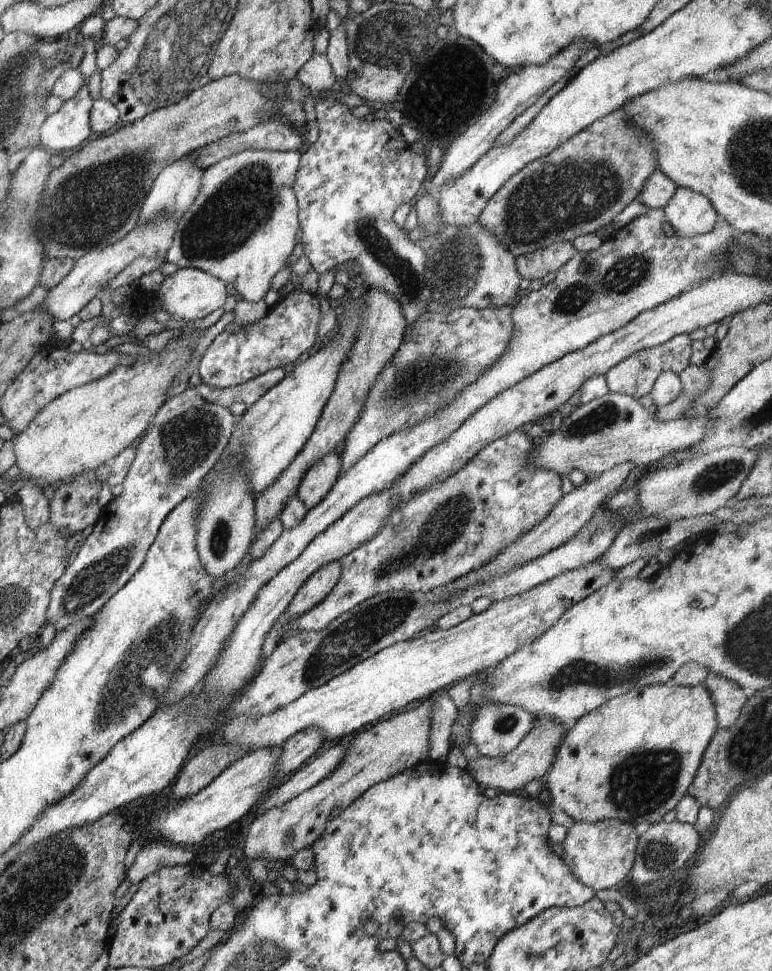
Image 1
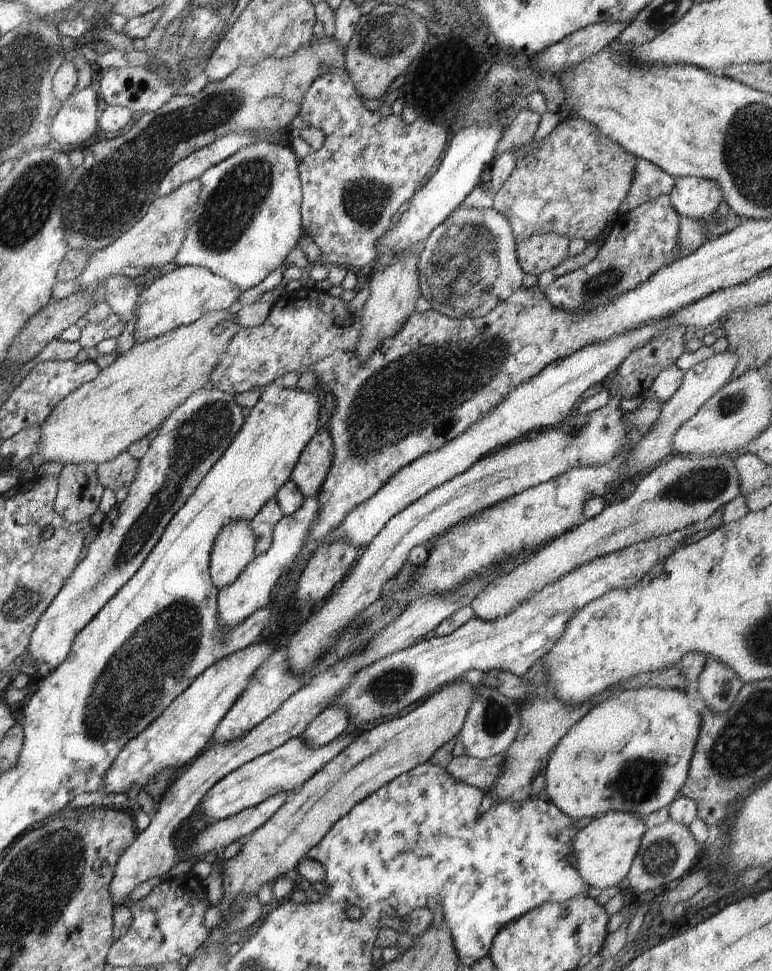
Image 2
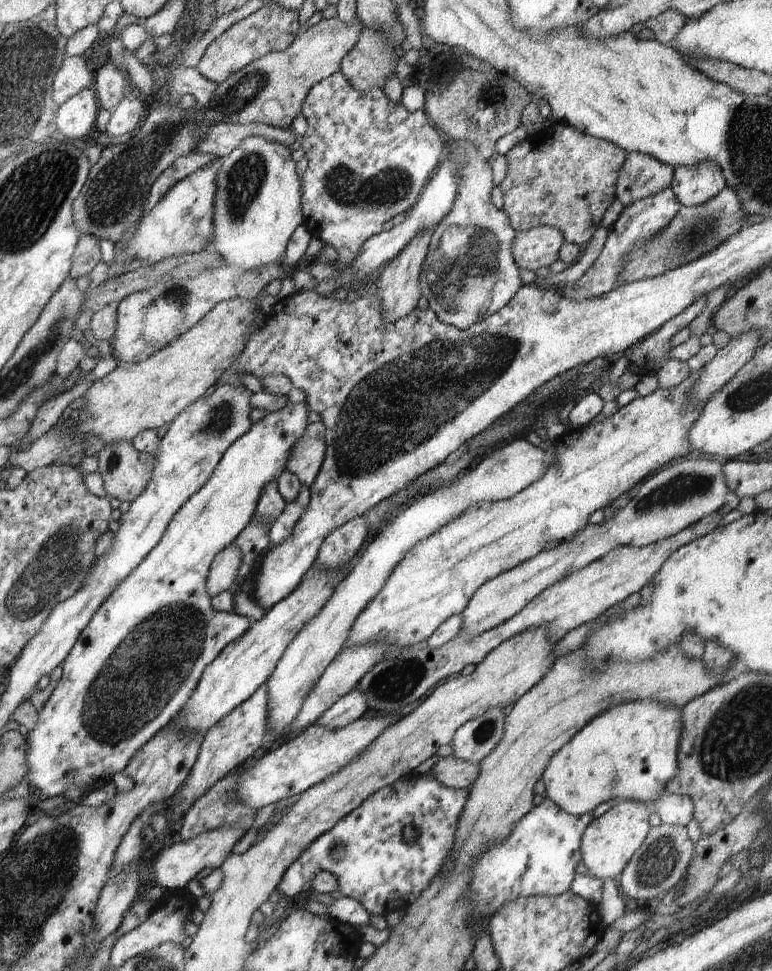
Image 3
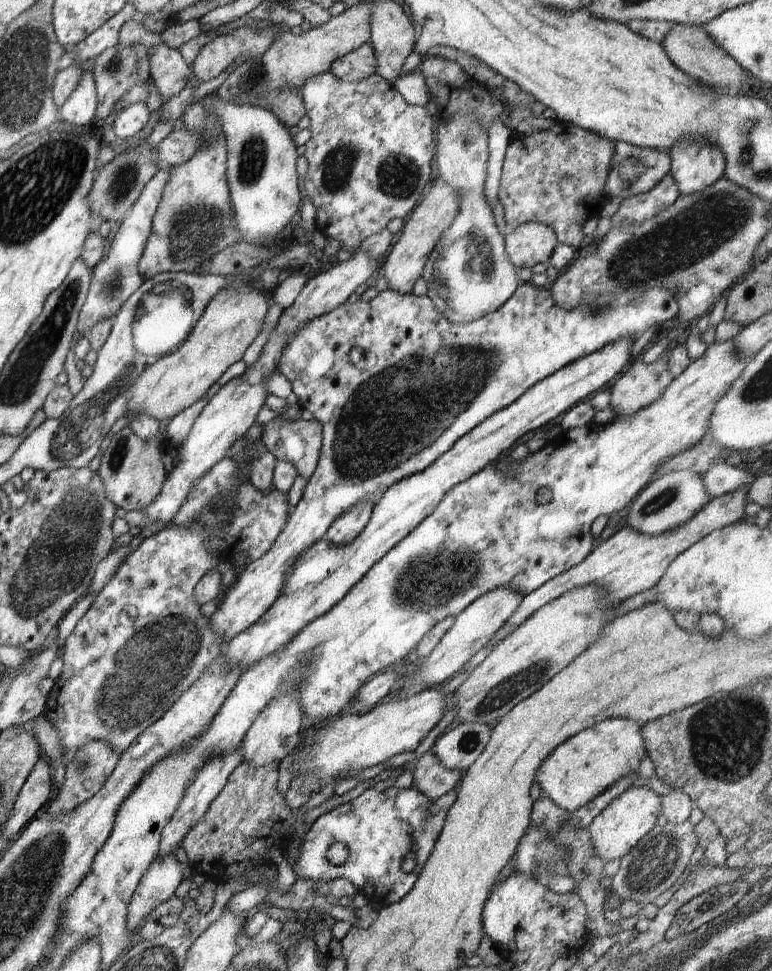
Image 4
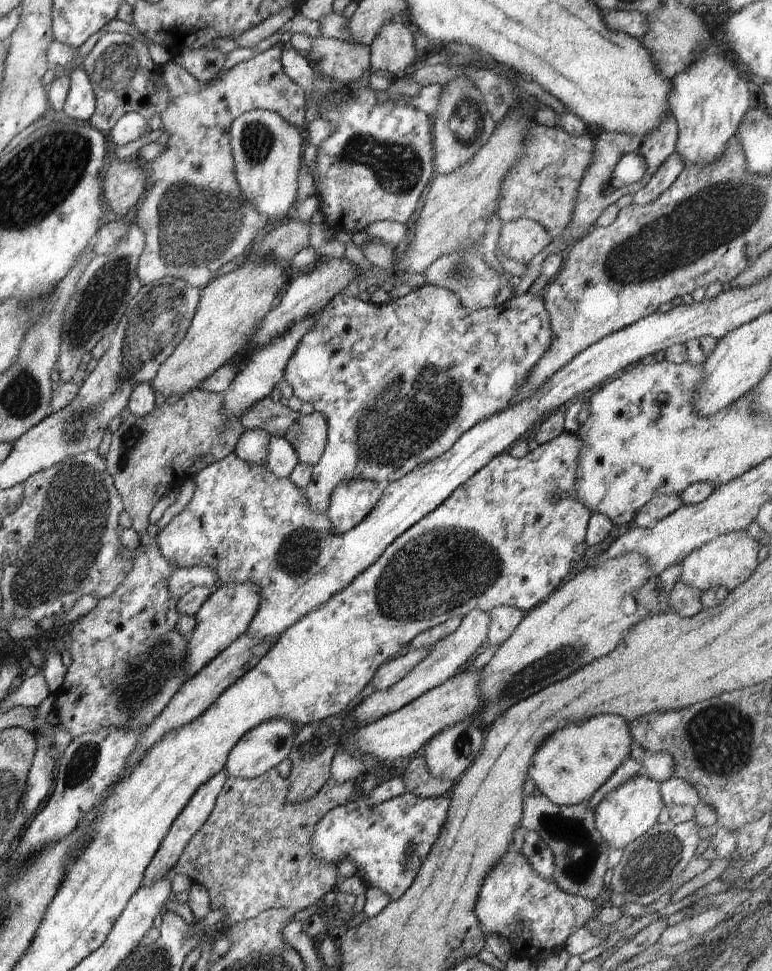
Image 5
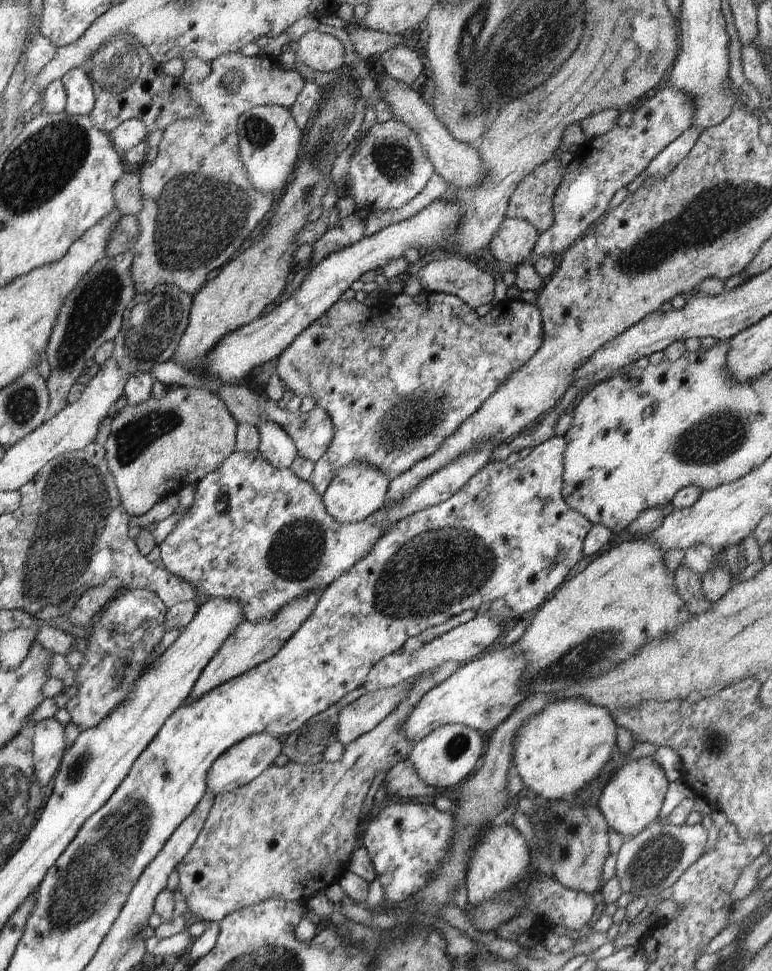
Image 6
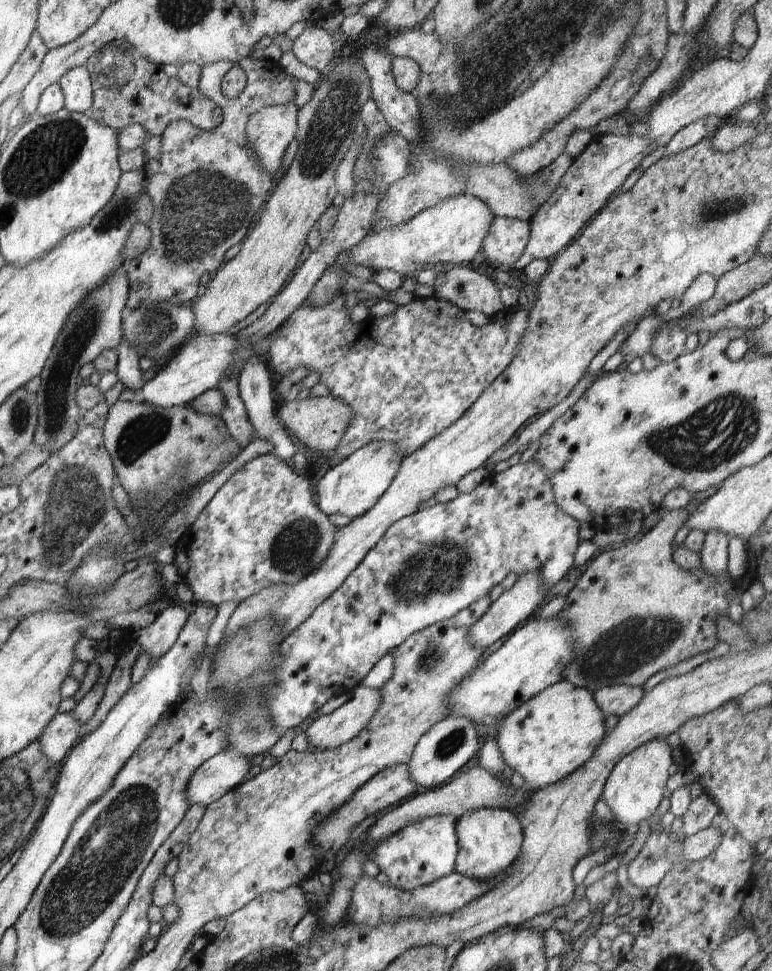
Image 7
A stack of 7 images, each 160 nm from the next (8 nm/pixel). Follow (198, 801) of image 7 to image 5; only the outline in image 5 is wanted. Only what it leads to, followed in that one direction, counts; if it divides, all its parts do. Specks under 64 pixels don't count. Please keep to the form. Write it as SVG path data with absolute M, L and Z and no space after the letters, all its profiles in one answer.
M272 719L248 731L227 756L224 768L227 776L255 779L268 772L268 770L276 768L282 760L289 756L293 747L295 733L292 726L289 721Z

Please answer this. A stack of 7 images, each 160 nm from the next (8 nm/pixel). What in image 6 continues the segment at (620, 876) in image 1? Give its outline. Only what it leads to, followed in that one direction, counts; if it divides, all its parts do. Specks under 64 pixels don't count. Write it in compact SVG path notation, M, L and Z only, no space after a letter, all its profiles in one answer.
M644 756L618 768L603 788L597 807L609 828L619 832L627 840L659 820L668 785L669 780L662 767L659 767L652 756Z

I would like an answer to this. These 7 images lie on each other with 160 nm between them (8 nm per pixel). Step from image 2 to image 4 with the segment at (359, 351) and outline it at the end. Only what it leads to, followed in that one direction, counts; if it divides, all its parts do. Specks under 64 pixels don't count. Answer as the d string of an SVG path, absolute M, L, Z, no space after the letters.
M435 181L434 185L426 193L424 198L421 198L415 209L411 212L410 220L406 222L404 228L401 230L398 237L391 246L383 264L384 278L388 283L388 286L393 291L399 292L400 294L412 293L414 283L418 278L423 276L423 270L430 256L430 252L434 250L435 244L443 236L443 232L446 232L447 228L454 222L456 215L459 211L459 194L446 182Z

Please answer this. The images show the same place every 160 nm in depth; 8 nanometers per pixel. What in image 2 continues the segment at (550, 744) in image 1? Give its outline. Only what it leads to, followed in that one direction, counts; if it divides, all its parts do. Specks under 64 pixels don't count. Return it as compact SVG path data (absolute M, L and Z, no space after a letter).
M462 754L454 757L445 769L452 778L479 788L486 794L501 773L503 764L502 755L479 759Z

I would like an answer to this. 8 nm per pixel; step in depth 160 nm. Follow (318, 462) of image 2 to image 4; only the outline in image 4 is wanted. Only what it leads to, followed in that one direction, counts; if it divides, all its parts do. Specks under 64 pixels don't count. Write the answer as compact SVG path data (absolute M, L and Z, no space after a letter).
M277 415L262 427L260 440L278 459L291 462L300 476L309 479L316 470L321 444L319 420L290 420Z

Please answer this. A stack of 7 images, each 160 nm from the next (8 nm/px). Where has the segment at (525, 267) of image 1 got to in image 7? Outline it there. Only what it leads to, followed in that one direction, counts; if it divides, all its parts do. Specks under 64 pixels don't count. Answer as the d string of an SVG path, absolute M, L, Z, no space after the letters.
M495 216L483 240L483 254L496 266L509 270L524 252L529 236L529 221Z

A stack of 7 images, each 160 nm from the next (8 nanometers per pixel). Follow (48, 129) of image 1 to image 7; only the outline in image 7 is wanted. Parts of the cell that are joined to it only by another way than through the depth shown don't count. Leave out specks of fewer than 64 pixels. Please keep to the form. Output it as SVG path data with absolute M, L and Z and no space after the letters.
M74 67L57 82L65 96L65 108L75 113L85 113L93 103L93 88L86 67Z

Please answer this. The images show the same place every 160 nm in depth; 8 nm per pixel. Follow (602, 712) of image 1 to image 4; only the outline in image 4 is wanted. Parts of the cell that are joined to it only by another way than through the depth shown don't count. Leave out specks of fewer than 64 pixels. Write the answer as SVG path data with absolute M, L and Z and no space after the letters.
M627 718L601 720L594 724L593 727L581 730L578 734L559 744L542 761L535 774L535 781L540 785L543 797L548 797L556 806L572 812L587 805L596 796L601 795L602 792L616 783L618 779L636 774L642 757L646 755L641 726L642 724L639 721Z

